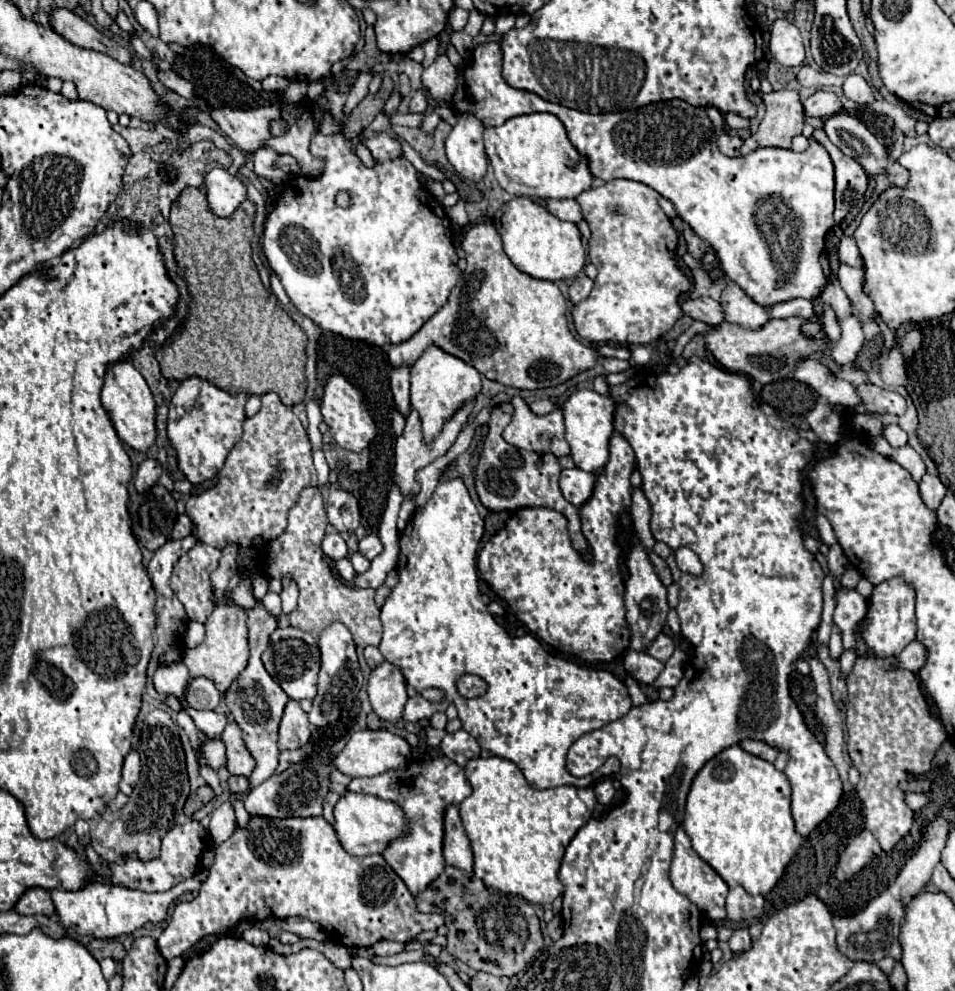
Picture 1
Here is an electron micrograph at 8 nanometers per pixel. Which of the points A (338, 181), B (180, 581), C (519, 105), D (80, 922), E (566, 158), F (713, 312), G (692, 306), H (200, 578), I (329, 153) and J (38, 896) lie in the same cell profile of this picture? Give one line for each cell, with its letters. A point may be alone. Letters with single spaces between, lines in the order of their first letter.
A I
B H
C
D
E
F G
J

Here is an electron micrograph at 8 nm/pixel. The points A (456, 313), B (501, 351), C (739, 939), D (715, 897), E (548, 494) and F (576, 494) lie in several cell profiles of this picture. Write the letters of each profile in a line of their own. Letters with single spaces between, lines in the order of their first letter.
A B
C
D
E
F

